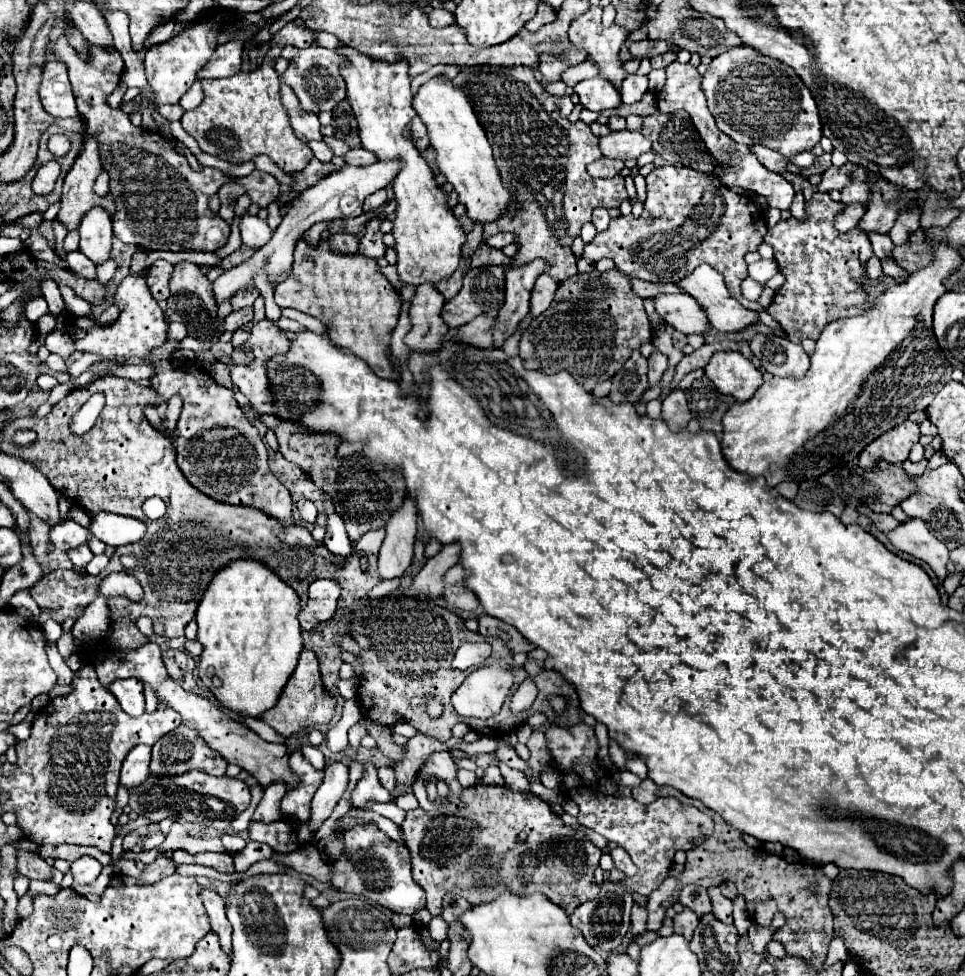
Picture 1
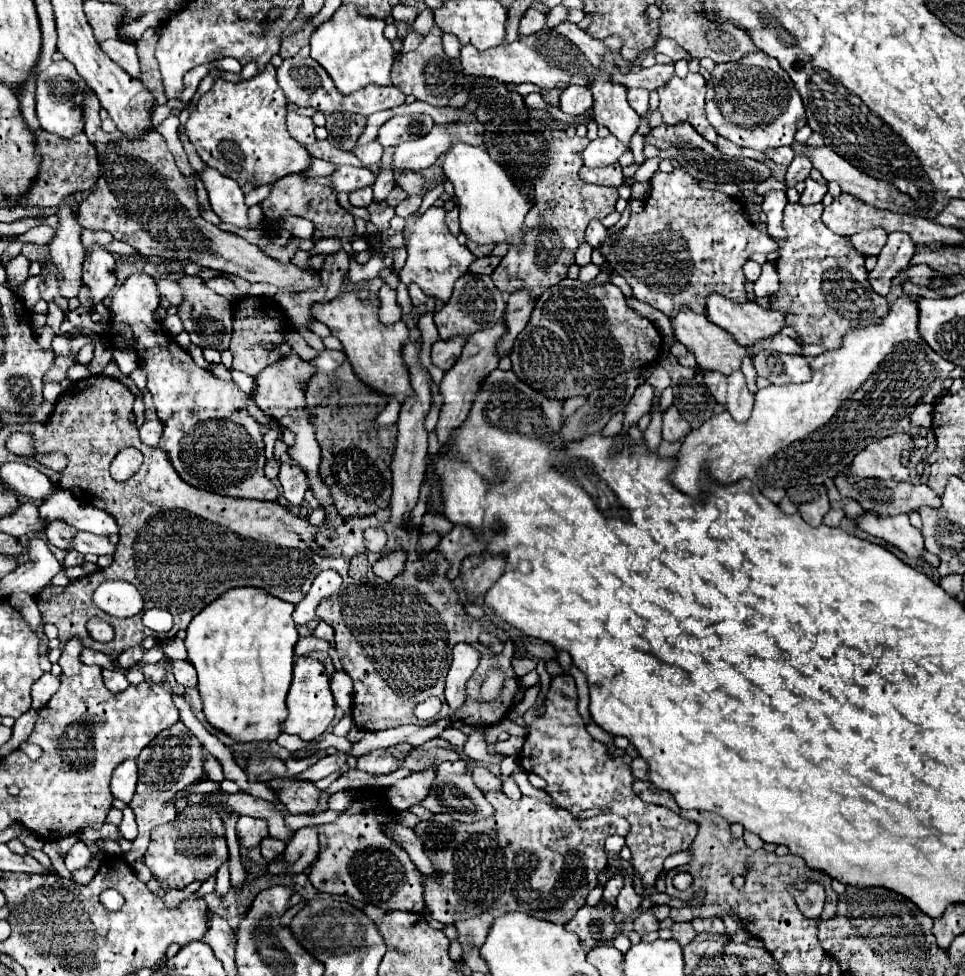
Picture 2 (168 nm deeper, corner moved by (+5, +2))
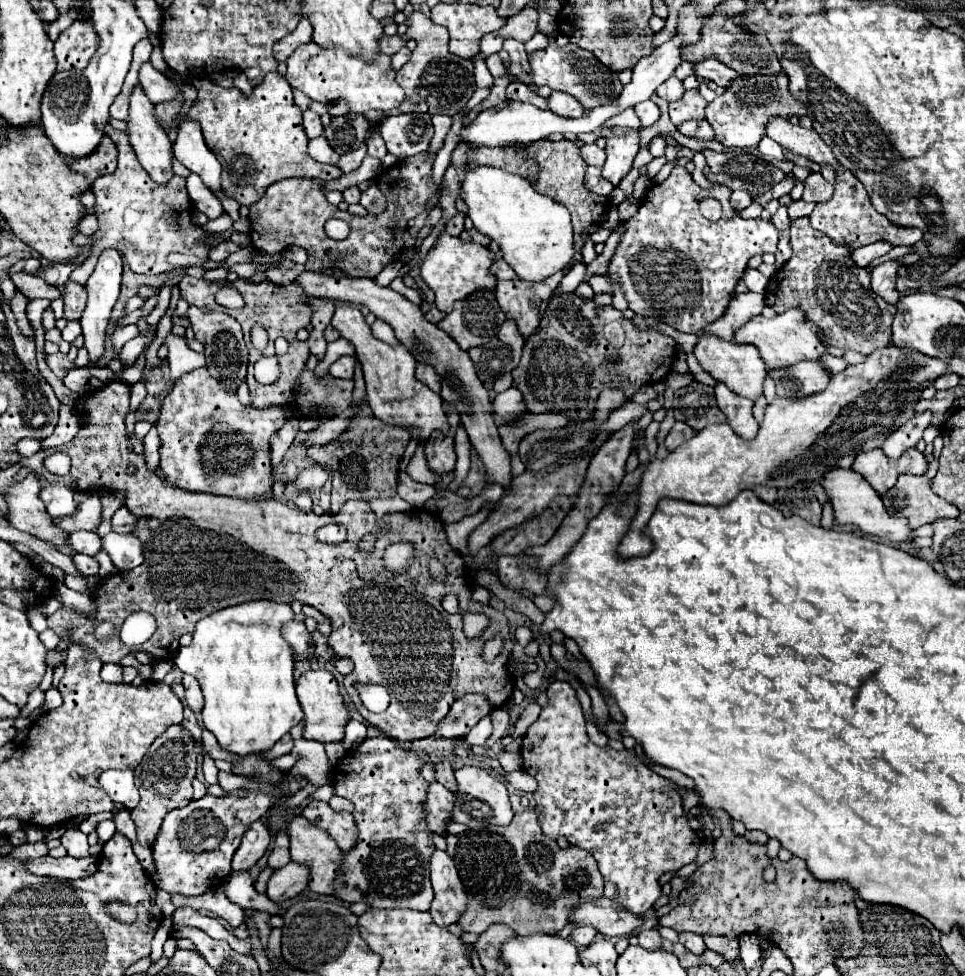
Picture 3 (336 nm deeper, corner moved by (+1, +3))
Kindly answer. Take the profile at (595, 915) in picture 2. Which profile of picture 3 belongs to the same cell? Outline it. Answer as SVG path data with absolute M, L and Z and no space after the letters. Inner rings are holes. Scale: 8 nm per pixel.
M585 925L585 927L575 927L573 933L571 933L571 941L577 943L579 947L587 947L589 943L593 943L597 935L597 929L591 927L591 925Z

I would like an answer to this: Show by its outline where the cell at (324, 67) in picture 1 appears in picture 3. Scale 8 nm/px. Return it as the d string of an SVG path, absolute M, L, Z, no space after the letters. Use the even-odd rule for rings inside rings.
M307 43L299 47L287 59L287 81L291 87L303 91L307 97L319 103L345 101L349 113L367 113L369 109L389 111L393 107L401 107L405 101L405 91L395 81L395 71L391 67L391 57L381 53L377 63L361 63L361 59L349 57L344 49L323 49L315 43Z

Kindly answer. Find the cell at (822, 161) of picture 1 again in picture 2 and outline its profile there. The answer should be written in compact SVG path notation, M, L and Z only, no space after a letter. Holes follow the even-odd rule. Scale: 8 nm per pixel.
M795 156L793 162L791 162L789 168L787 168L787 174L785 174L785 184L787 184L787 188L793 188L797 182L803 182L803 180L809 176L811 168L813 168L813 166L811 166L809 158L805 158L805 156Z

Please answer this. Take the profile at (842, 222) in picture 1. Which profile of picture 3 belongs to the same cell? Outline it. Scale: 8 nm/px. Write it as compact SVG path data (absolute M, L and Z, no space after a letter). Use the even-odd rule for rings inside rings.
M841 167L841 171L837 171L837 179L839 183L835 185L835 193L831 197L831 201L827 203L817 203L813 213L809 215L811 225L817 231L823 231L825 235L833 237L833 241L843 241L849 243L853 249L873 243L873 241L889 241L891 245L915 245L917 241L923 239L923 231L917 227L901 227L891 223L885 215L877 213L875 207L871 205L871 199L863 187L861 181L857 181L857 177L853 173L849 173L847 169Z

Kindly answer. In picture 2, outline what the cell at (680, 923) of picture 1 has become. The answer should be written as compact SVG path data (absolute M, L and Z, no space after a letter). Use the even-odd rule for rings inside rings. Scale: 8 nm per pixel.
M689 922L673 924L671 932L673 932L673 940L677 940L681 946L687 946L687 944L697 936L697 934L695 934L695 930L693 930L693 926L691 926Z

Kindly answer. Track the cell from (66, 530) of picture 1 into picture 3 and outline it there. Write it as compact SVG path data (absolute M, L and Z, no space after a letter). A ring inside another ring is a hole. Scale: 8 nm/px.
M109 533L101 539L103 543L103 551L109 553L113 565L117 569L131 569L131 567L137 567L141 561L143 561L143 551L141 551L141 541L129 533L125 535L119 535L119 533Z

